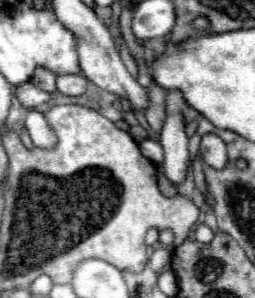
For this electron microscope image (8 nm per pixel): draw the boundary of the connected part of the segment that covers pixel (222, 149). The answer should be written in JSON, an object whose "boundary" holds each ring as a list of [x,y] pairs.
{"boundary":[[[208,133],[202,137],[202,143],[200,143],[200,153],[204,157],[204,163],[214,167],[214,169],[222,169],[226,163],[228,163],[228,153],[226,153],[226,145],[224,141],[214,135],[214,133]]]}

